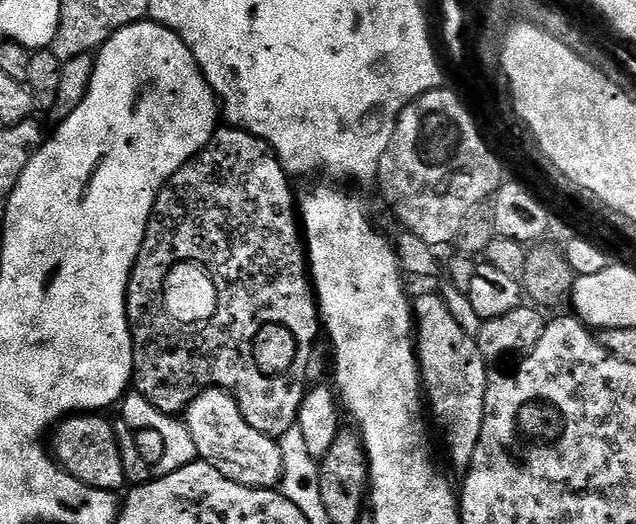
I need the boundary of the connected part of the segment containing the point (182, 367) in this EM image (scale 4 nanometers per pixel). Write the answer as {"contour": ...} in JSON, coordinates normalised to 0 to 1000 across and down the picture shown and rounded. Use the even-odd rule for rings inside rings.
{"contour":[[[351,240],[340,250],[338,258],[332,261],[329,273],[322,282],[318,282],[307,300],[300,303],[296,313],[286,313],[280,324],[277,324],[267,340],[263,344],[263,353],[250,365],[250,374],[244,380],[244,391],[237,403],[237,414],[231,426],[231,437],[228,439],[228,454],[222,462],[219,471],[219,483],[212,494],[212,504],[206,511],[206,529],[200,540],[200,620],[206,632],[206,651],[209,653],[209,683],[212,685],[212,716],[209,719],[209,740],[211,746],[220,748],[231,765],[241,773],[247,782],[264,790],[281,790],[305,767],[316,750],[325,740],[347,740],[351,746],[358,748],[363,758],[373,767],[373,775],[379,782],[379,790],[385,798],[385,805],[392,805],[392,813],[398,813],[398,821],[410,821],[410,828],[428,836],[440,836],[451,823],[465,815],[470,798],[470,777],[476,765],[478,756],[483,754],[483,742],[486,739],[486,727],[483,727],[483,700],[489,695],[489,662],[495,656],[495,647],[503,647],[505,641],[505,613],[502,607],[502,592],[498,586],[498,574],[492,563],[491,552],[486,548],[486,527],[480,517],[480,489],[473,479],[473,443],[467,433],[467,382],[465,376],[458,376],[458,351],[459,345],[454,342],[451,328],[445,321],[445,311],[439,307],[437,298],[428,282],[421,279],[410,263],[404,263],[398,256],[384,252],[381,244],[371,244],[368,240]],[[281,511],[316,511],[316,536],[314,540],[322,546],[335,546],[335,557],[338,557],[338,576],[322,576],[322,580],[335,580],[335,592],[329,592],[329,599],[322,599],[314,594],[310,609],[302,611],[285,611],[278,607],[278,599],[266,599],[266,584],[269,576],[263,567],[263,550],[256,542],[266,542],[269,546],[281,546]]]}

